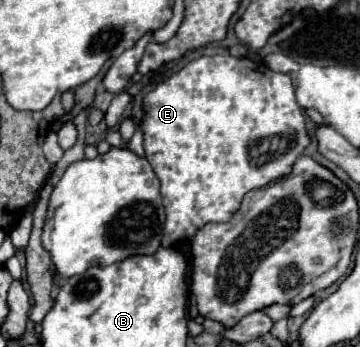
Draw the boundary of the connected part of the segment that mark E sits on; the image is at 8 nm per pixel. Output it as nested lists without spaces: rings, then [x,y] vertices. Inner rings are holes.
[[[216,54],[216,56],[200,56],[192,62],[188,62],[182,70],[178,70],[176,74],[168,76],[166,80],[158,82],[158,86],[148,92],[142,100],[142,106],[144,106],[144,118],[140,122],[140,128],[144,132],[144,150],[146,150],[146,160],[152,164],[152,170],[156,172],[158,180],[160,180],[160,194],[162,194],[162,200],[164,200],[164,208],[166,208],[166,224],[164,224],[164,236],[162,236],[162,246],[164,248],[170,248],[174,246],[178,240],[190,240],[204,224],[208,222],[228,222],[232,218],[232,214],[240,208],[240,200],[244,198],[246,192],[254,190],[254,188],[262,188],[266,186],[268,182],[280,178],[280,176],[286,176],[290,170],[292,170],[292,164],[296,162],[296,158],[304,152],[304,148],[310,144],[310,138],[306,134],[306,120],[304,120],[304,114],[302,114],[302,108],[296,104],[296,96],[294,96],[294,84],[290,80],[288,74],[282,74],[282,72],[272,72],[266,68],[266,74],[258,70],[258,66],[248,60],[248,58],[234,58],[230,54]],[[272,136],[280,136],[284,142],[282,142],[282,152],[274,152],[264,164],[256,166],[252,164],[252,158],[250,158],[250,146],[256,144],[258,140],[262,138],[272,138]]]

